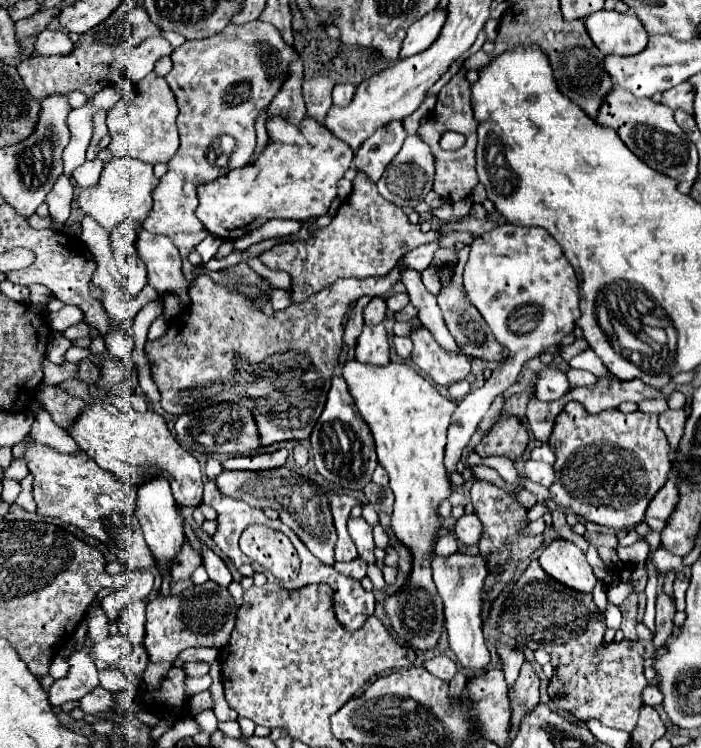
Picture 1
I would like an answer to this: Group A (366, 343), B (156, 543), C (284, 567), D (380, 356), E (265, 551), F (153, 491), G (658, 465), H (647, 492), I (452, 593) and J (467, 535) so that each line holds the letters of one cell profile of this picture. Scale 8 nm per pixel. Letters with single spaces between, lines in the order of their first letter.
A D
B F
C E
G H
I
J

